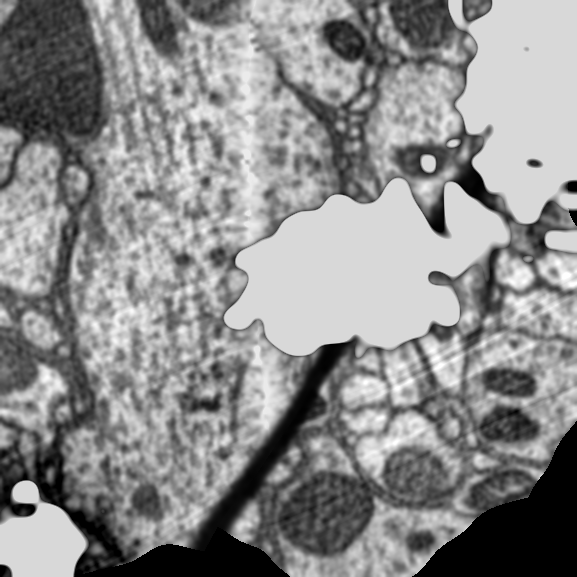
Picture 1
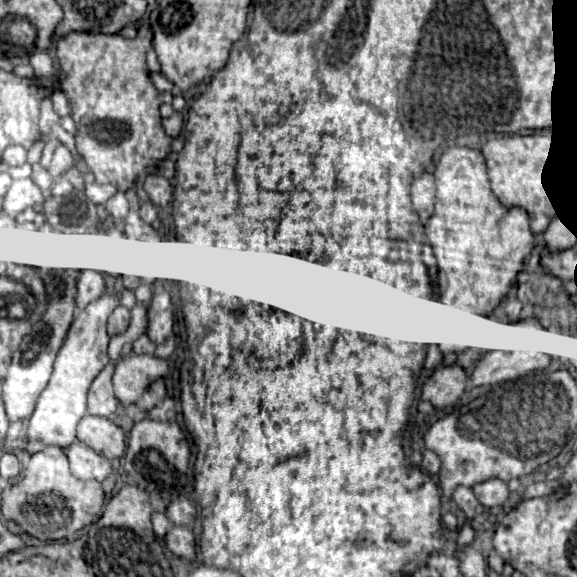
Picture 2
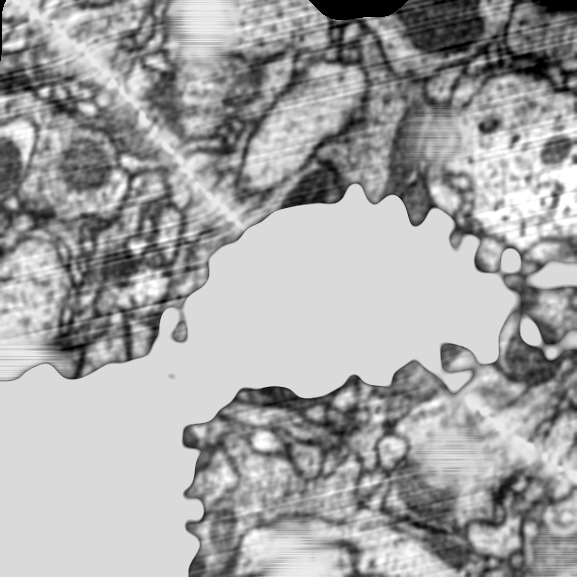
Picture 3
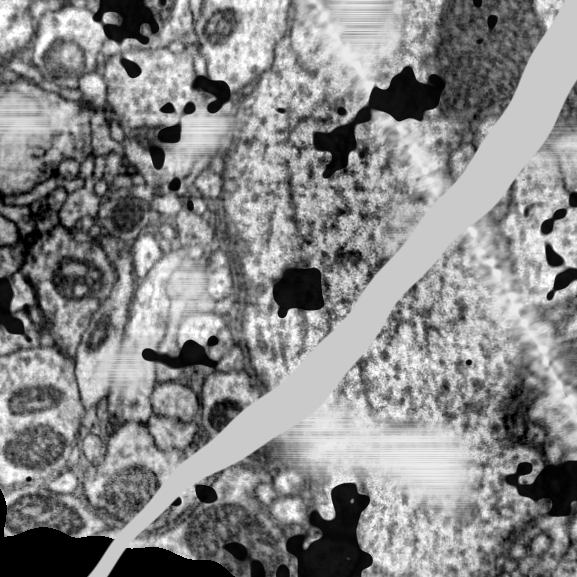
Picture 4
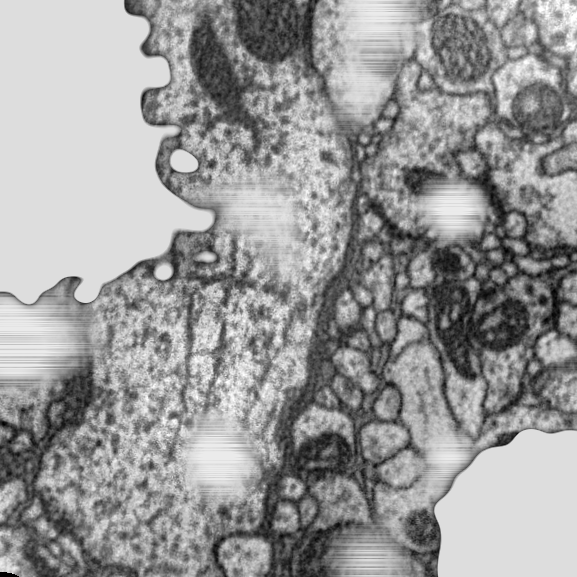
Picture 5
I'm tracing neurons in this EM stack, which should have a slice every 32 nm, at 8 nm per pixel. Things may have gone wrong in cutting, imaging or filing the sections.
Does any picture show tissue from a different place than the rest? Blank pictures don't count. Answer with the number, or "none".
3

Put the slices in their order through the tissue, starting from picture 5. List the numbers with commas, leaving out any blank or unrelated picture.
5, 2, 4, 1

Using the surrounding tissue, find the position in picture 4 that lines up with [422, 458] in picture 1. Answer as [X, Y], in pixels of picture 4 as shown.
[122, 476]

